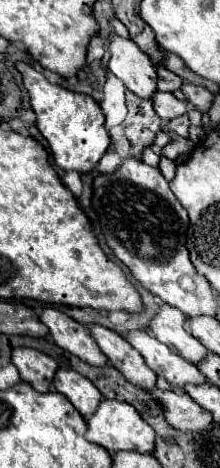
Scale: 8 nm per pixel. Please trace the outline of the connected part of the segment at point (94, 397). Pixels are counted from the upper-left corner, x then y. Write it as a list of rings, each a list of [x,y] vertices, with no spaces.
[[[60,368],[56,372],[54,390],[64,394],[76,406],[76,410],[84,416],[84,420],[88,420],[96,412],[98,404],[102,402],[100,390],[86,376],[70,368]]]

